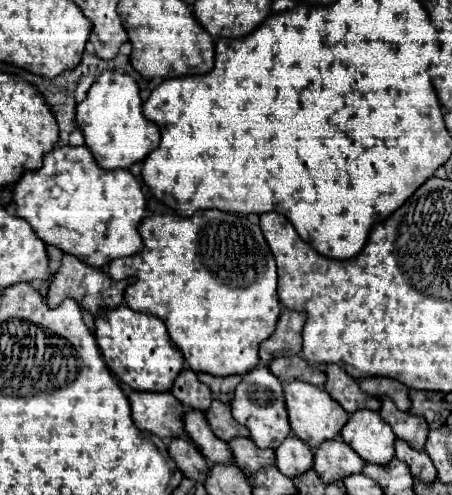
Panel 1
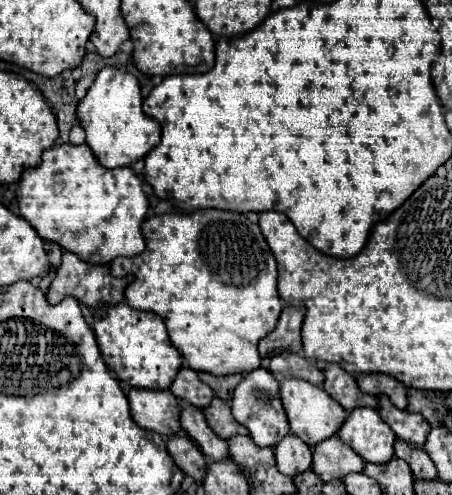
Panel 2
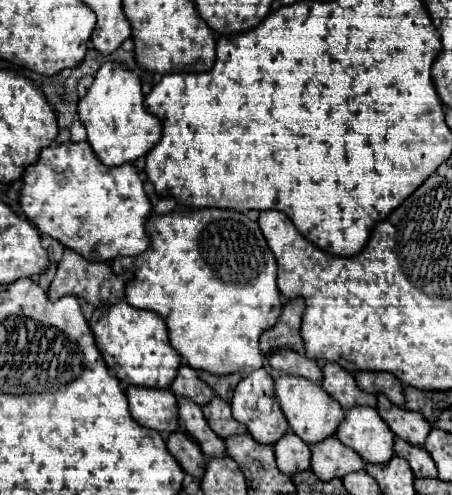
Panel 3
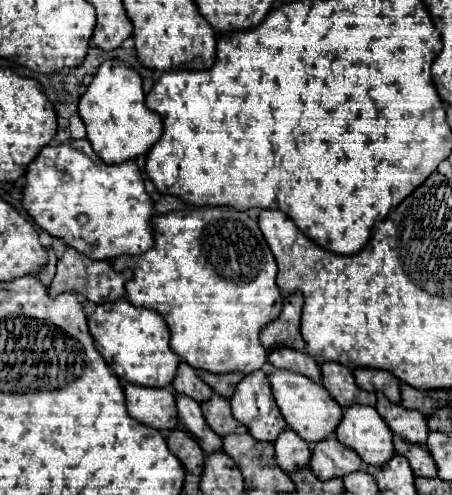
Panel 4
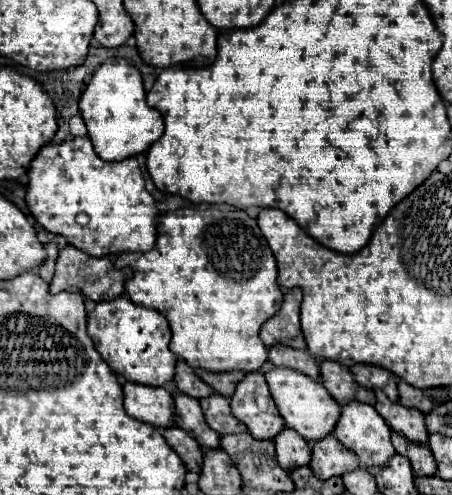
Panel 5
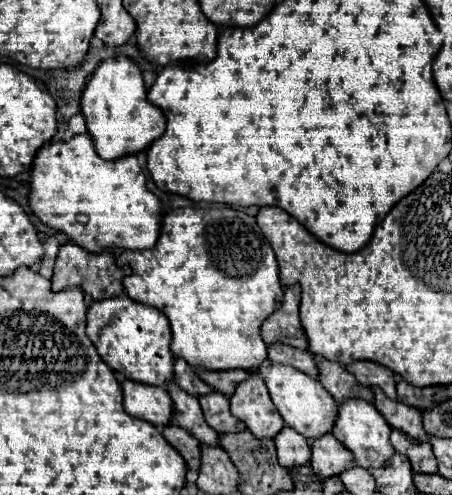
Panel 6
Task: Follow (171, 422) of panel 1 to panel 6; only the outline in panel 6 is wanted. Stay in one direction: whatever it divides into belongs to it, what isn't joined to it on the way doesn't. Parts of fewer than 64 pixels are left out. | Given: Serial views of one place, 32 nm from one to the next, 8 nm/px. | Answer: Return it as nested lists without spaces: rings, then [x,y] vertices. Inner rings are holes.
[[[132,380],[122,382],[124,408],[130,416],[146,420],[154,426],[172,422],[172,398],[164,386],[148,386]]]

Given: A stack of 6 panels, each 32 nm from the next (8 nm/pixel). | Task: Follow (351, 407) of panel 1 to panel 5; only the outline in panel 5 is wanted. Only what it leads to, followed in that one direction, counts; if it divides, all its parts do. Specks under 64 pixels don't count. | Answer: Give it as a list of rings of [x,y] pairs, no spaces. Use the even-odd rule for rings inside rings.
[[[324,360],[320,364],[320,372],[322,372],[320,376],[322,376],[324,388],[330,392],[330,396],[340,406],[344,406],[352,400],[366,400],[368,404],[376,402],[374,392],[366,394],[366,390],[354,382],[354,376],[346,366],[342,366],[338,362],[332,362],[332,360]]]

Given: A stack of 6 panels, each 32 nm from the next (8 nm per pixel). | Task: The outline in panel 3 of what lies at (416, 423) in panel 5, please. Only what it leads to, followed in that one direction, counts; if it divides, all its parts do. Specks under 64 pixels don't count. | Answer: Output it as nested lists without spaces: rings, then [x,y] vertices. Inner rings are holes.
[[[378,394],[376,410],[398,438],[410,442],[412,446],[424,446],[426,436],[432,430],[432,426],[424,416],[420,416],[420,412],[398,408],[384,394]]]

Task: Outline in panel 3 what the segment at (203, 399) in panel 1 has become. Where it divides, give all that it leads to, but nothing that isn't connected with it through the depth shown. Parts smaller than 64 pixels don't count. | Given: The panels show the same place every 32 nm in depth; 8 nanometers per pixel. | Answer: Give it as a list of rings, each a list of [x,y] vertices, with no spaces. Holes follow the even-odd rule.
[[[182,366],[182,368],[178,370],[178,376],[176,376],[176,380],[172,382],[170,388],[172,388],[172,392],[174,392],[176,396],[184,396],[184,398],[196,402],[198,406],[208,404],[208,400],[212,400],[212,396],[214,396],[212,388],[210,388],[208,384],[204,384],[204,382],[198,378],[196,370],[190,368],[190,366]]]

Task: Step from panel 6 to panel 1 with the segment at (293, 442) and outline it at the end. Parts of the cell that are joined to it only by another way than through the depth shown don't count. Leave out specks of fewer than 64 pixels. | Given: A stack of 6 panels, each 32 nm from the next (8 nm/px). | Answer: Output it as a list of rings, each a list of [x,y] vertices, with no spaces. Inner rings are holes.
[[[288,436],[276,450],[276,460],[278,460],[278,470],[288,476],[288,478],[296,478],[304,472],[308,472],[312,468],[314,462],[314,454],[312,450],[298,440],[296,436]]]

